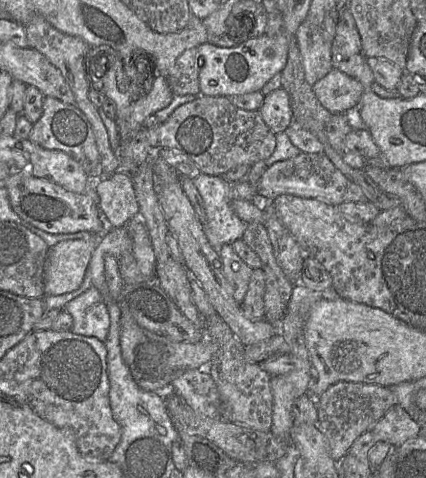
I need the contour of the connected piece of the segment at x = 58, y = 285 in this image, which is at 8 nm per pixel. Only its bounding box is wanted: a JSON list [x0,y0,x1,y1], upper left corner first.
[44,236,100,295]

